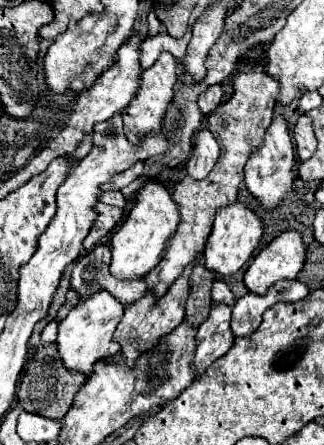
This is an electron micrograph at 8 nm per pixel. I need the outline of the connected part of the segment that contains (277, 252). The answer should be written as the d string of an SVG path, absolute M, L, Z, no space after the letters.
M285 232L267 244L245 272L245 286L253 294L265 294L279 280L295 280L305 262L301 234Z

